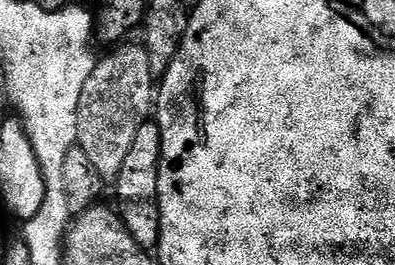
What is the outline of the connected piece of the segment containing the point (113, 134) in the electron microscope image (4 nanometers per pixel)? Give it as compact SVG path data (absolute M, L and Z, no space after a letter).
M123 43L118 46L119 49L116 53L111 53L107 58L96 60L95 70L93 75L89 75L89 80L85 82L85 91L81 91L81 103L77 110L77 145L78 148L85 151L85 155L89 155L89 159L93 163L93 167L97 167L97 171L103 176L104 182L114 182L115 178L119 176L121 167L125 164L126 157L129 156L129 151L133 147L133 139L137 136L137 130L139 130L145 122L152 120L153 110L157 105L157 78L151 74L151 68L149 67L149 55L147 54L146 48L142 44L136 43L136 45L127 45L131 43Z

